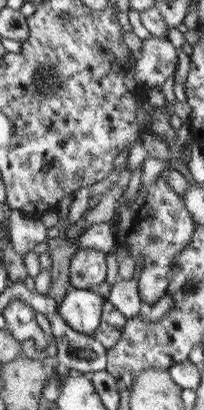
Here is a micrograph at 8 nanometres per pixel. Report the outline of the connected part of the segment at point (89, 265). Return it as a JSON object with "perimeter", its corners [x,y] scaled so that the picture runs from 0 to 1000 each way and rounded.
{"perimeter":[[[422,605],[363,620],[338,644],[338,688],[363,705],[461,707],[520,680],[515,617]]]}

